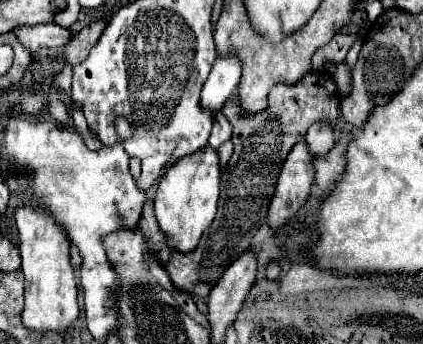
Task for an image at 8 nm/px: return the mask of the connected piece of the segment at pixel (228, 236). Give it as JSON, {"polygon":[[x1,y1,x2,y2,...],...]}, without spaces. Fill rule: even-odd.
{"polygon":[[312,72,304,80,300,80,296,86,278,84,270,92,270,106,264,112,258,112,254,116,240,116,238,100,228,100,222,108,222,114,232,124,232,144,234,154,228,162,228,166,222,172,222,192,220,192,220,204,218,214,212,226,202,234,202,240,196,250,192,252,178,252,170,250,166,244,166,238,154,218,152,202,146,202,142,220,138,224,140,232,146,238,148,250,156,254,158,262,164,266,164,270,170,274,172,284,180,292,188,292,190,296,206,298,210,294,210,288,220,280,222,272,242,254,250,248,252,238,256,230,262,226,270,198,276,188,276,180,280,174,280,168,288,156,288,152,298,144,304,136,310,124,328,120,332,126,338,118,338,106,340,98,336,92,336,84,330,74],[316,80,322,80,318,84]]}

